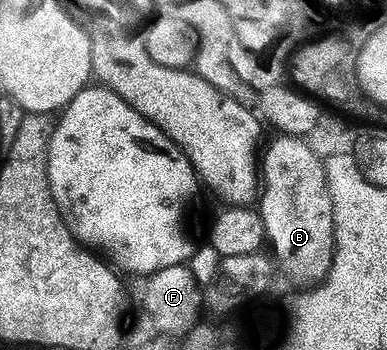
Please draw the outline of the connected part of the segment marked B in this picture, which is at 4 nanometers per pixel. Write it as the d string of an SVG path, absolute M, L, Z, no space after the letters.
M281 135L274 138L260 154L256 209L262 218L265 239L272 246L270 252L279 275L296 290L310 290L324 280L333 260L332 207L325 186L324 165L305 139Z

